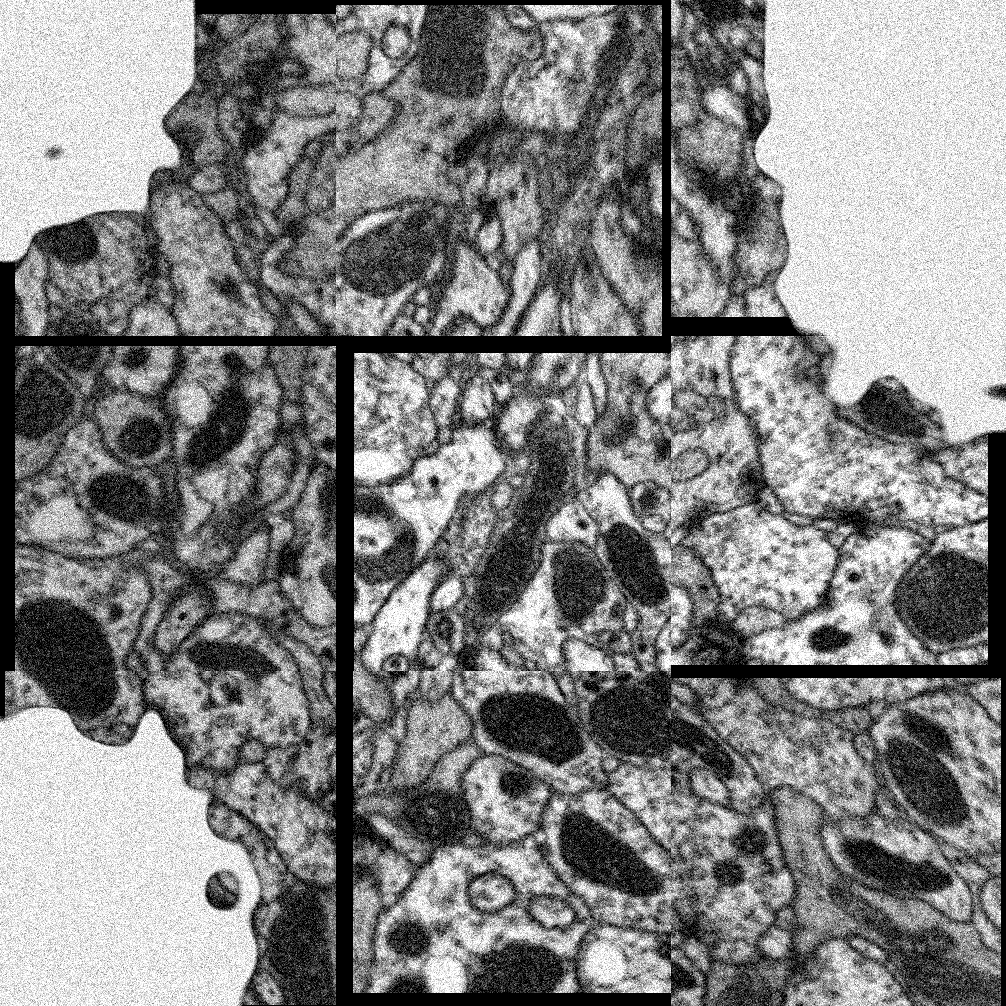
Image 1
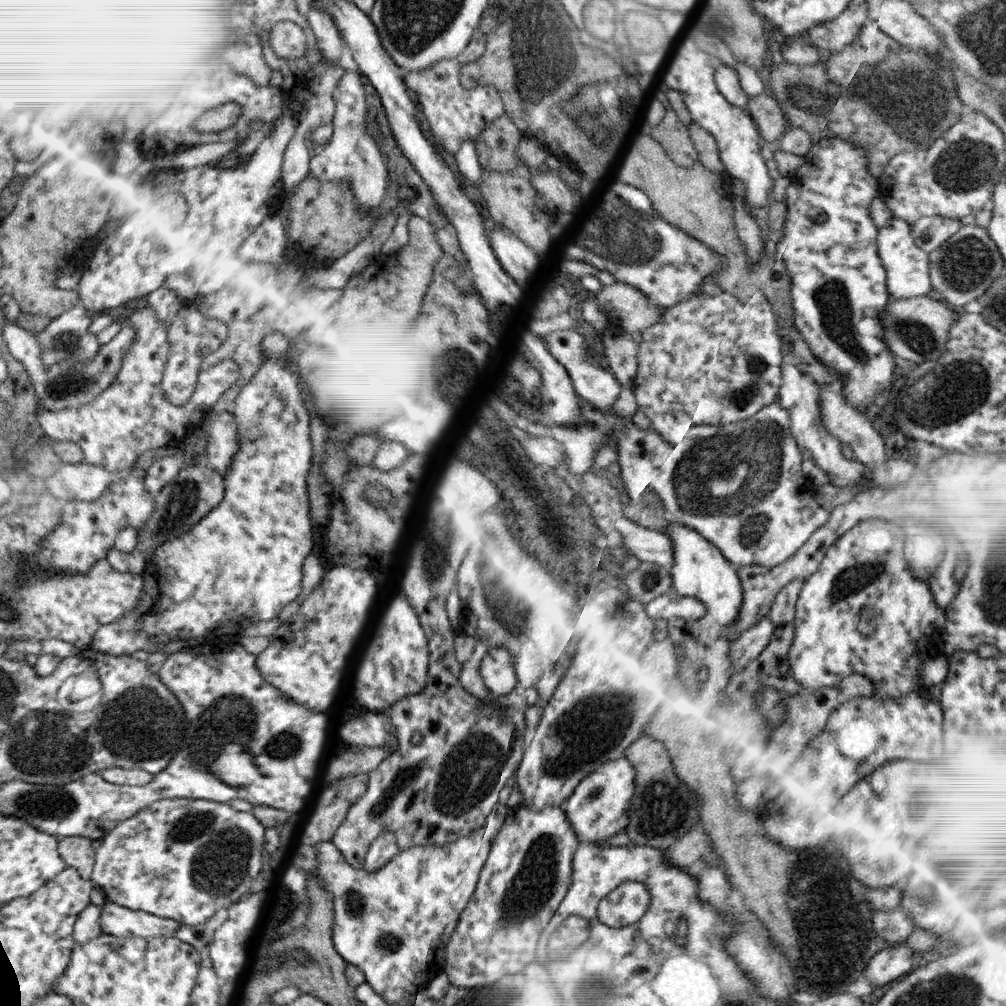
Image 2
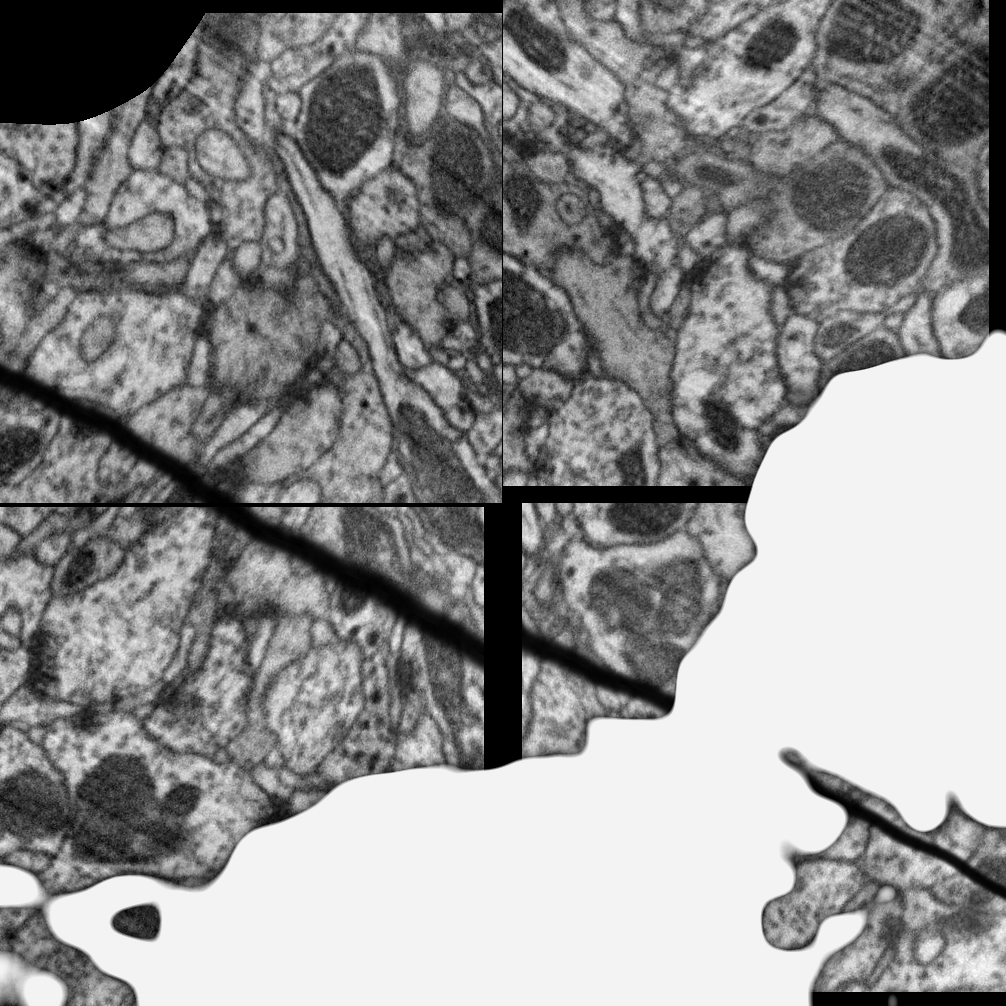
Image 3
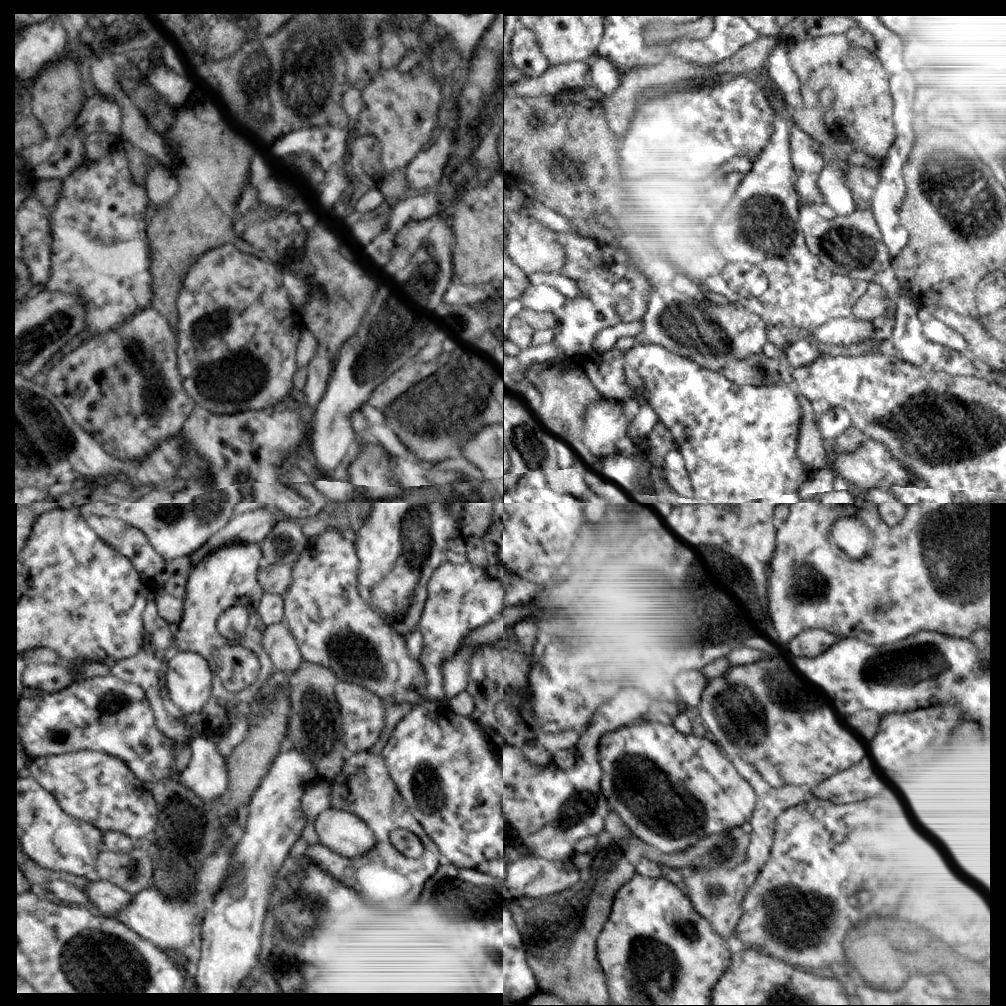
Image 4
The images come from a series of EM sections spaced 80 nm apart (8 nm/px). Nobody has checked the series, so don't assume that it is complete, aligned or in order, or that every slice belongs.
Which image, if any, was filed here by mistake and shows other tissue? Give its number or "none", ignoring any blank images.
none

